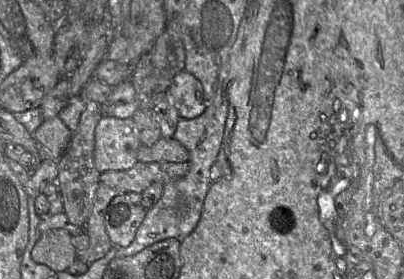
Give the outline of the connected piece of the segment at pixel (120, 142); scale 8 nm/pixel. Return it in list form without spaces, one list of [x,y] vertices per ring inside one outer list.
[[[103,115],[95,128],[94,164],[99,173],[127,170],[137,162],[141,146],[130,119]]]

